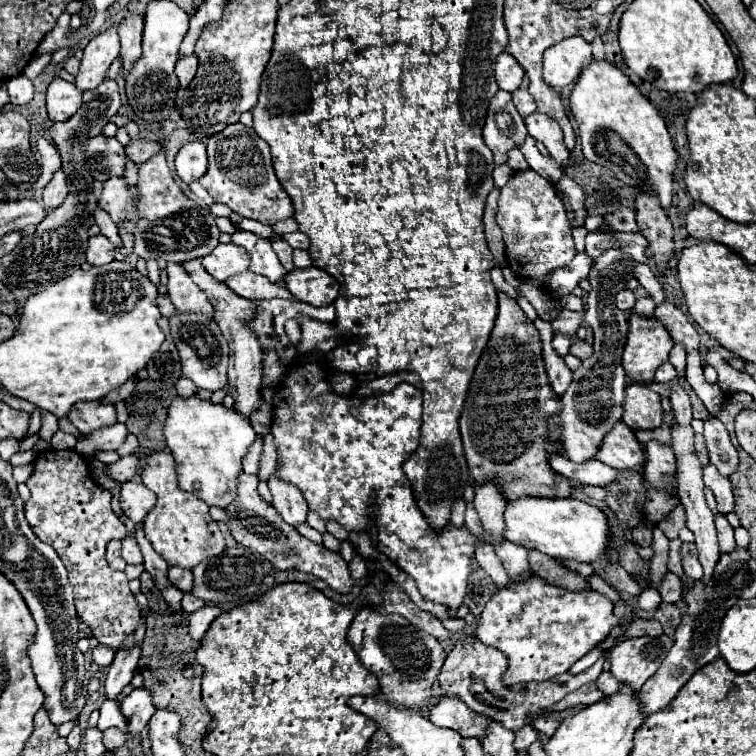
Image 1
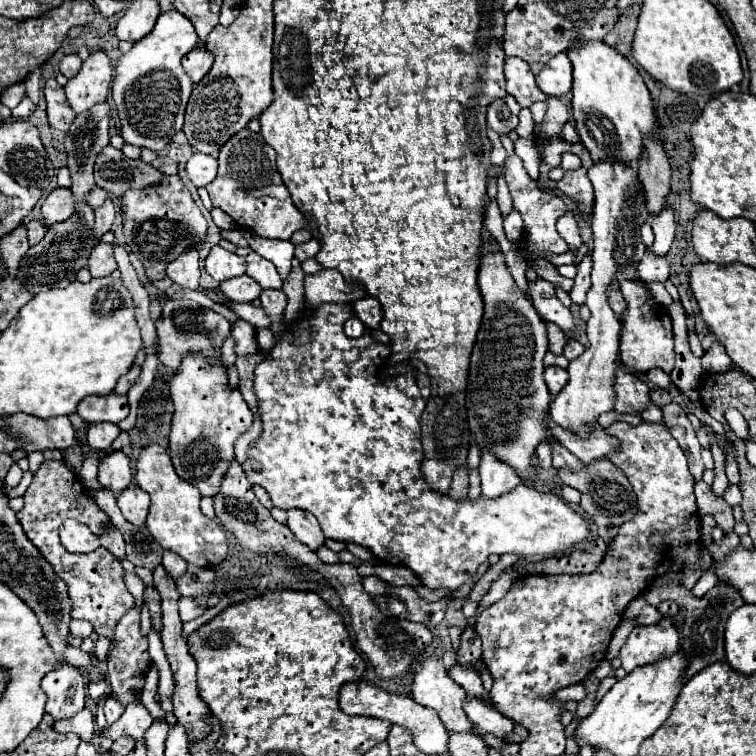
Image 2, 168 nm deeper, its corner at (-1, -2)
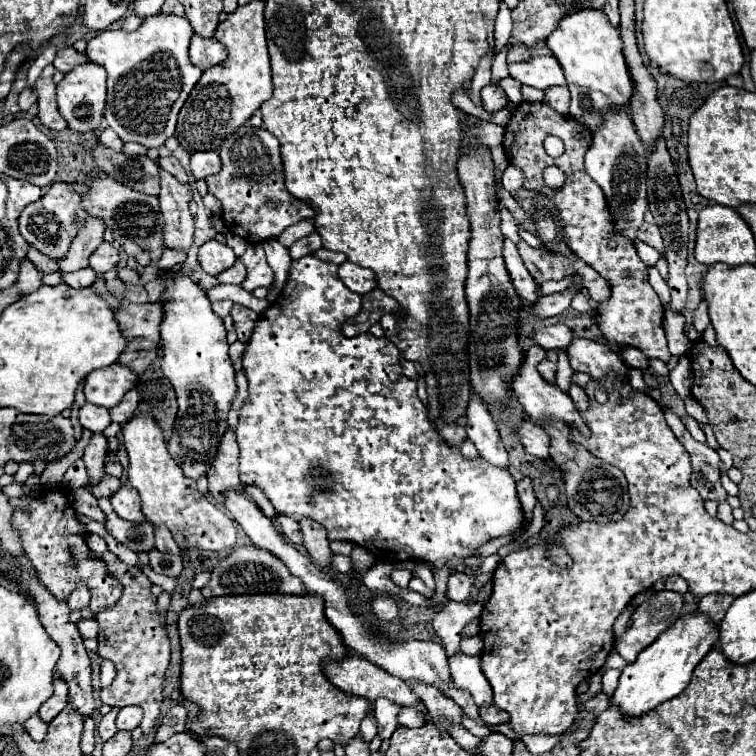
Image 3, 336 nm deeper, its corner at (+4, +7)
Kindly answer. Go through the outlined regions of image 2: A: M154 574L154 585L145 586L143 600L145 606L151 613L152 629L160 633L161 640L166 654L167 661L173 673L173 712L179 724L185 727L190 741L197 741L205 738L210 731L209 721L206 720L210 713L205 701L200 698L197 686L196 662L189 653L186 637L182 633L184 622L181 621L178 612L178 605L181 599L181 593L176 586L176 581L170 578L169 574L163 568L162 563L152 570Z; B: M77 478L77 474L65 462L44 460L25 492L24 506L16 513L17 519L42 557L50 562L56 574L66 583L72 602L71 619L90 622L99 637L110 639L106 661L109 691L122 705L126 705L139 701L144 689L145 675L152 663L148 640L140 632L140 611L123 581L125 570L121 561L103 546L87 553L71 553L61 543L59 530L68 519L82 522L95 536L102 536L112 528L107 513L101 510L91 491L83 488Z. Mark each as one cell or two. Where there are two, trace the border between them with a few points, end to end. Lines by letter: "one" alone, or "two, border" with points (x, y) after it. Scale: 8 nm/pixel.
A: two, border (154, 584), (159, 594), (161, 605), (162, 627), (160, 633)
B: two, border (135, 608), (130, 609), (116, 623), (112, 639)

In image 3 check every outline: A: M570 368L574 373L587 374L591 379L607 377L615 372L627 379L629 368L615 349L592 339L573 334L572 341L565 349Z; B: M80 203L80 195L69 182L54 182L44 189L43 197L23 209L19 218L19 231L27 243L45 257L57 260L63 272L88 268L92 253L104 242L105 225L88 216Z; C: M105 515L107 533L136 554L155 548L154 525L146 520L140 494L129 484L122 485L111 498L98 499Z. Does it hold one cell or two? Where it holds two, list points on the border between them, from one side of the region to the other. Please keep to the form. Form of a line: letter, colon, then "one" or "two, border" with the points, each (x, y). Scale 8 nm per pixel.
A: one
B: two, border (89, 216), (72, 239), (66, 255), (62, 259), (57, 260)
C: two, border (109, 498), (109, 503), (113, 510), (121, 518), (133, 522), (146, 520)

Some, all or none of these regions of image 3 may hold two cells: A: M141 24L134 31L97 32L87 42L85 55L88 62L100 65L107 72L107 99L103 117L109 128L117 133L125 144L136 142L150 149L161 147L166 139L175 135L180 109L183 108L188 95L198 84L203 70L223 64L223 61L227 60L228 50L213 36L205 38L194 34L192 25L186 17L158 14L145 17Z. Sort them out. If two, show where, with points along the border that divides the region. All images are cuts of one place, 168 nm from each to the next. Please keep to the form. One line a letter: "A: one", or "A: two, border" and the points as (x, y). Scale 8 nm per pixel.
A: two, border (195, 34), (191, 37), (188, 46), (188, 56), (195, 66), (203, 69)

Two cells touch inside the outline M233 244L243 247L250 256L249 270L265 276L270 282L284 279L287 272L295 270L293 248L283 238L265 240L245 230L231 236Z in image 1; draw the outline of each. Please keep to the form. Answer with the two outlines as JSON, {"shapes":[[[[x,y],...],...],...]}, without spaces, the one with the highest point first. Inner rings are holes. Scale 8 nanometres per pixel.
{"shapes":[[[[237,230],[231,236],[233,244],[243,247],[250,256],[249,270],[254,274],[265,276],[270,282],[284,279],[286,269],[278,260],[272,249],[271,241],[265,240],[245,230]]],[[[276,238],[271,241],[271,245],[274,252],[276,252],[276,256],[278,256],[278,260],[280,260],[280,263],[286,269],[286,273],[295,270],[293,248],[283,238]]]]}

